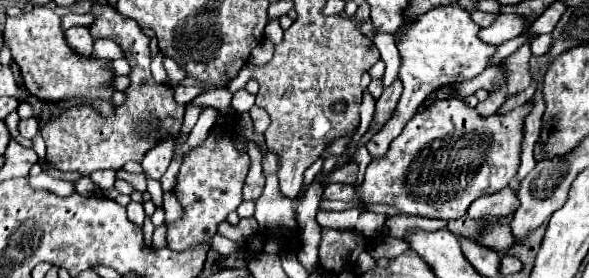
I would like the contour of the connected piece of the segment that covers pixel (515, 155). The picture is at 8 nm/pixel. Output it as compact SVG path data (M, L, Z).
M459 99L437 101L405 125L385 157L371 161L357 195L365 205L397 205L405 215L463 217L475 199L501 191L515 177L521 163L525 117L529 113L531 101L489 117L481 117Z

